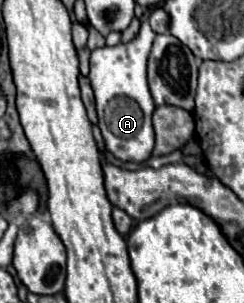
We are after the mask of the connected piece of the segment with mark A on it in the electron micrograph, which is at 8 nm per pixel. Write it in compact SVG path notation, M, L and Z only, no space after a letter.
M148 21L140 25L138 35L128 43L118 43L116 47L100 47L90 55L90 83L96 99L98 127L104 137L104 145L120 161L142 163L150 157L154 147L152 113L154 99L146 81L146 61L156 33L150 29Z

